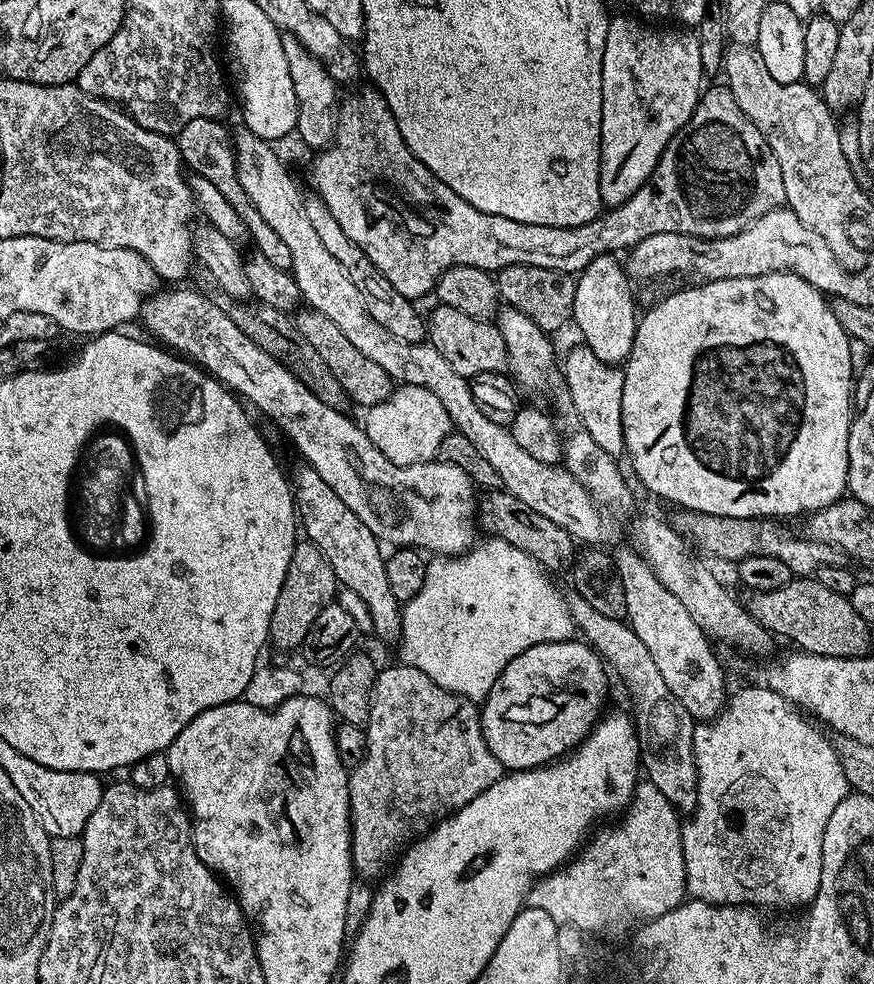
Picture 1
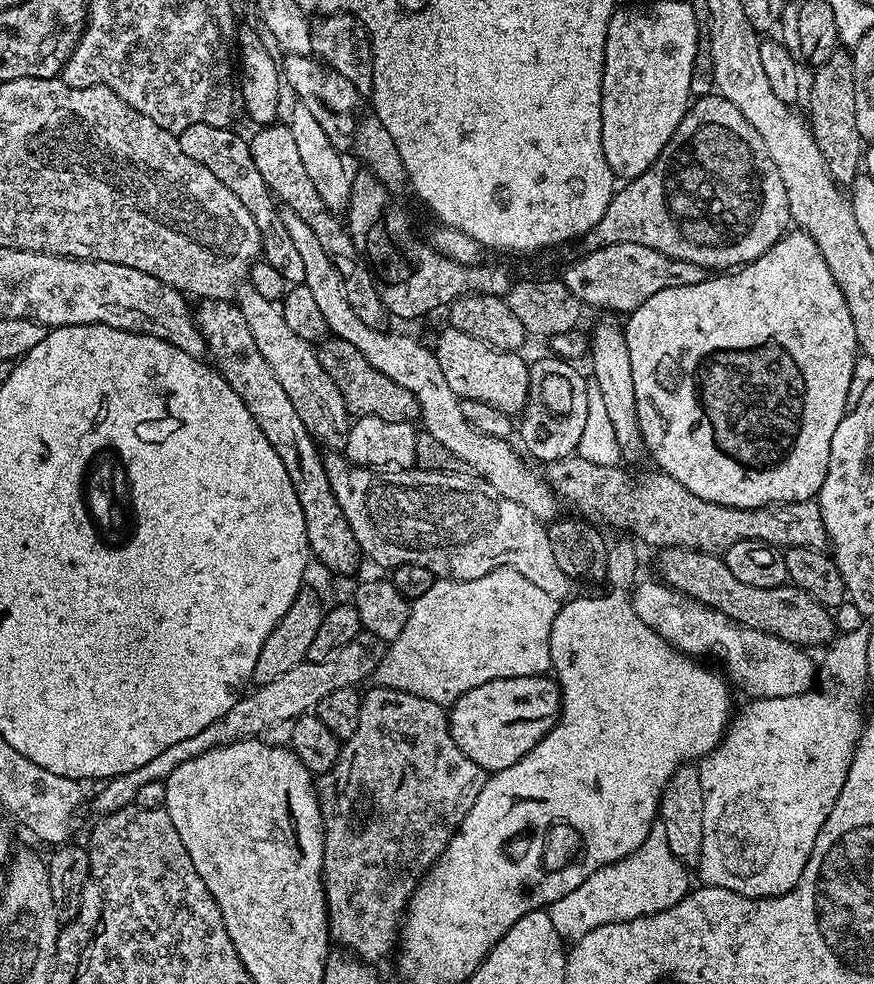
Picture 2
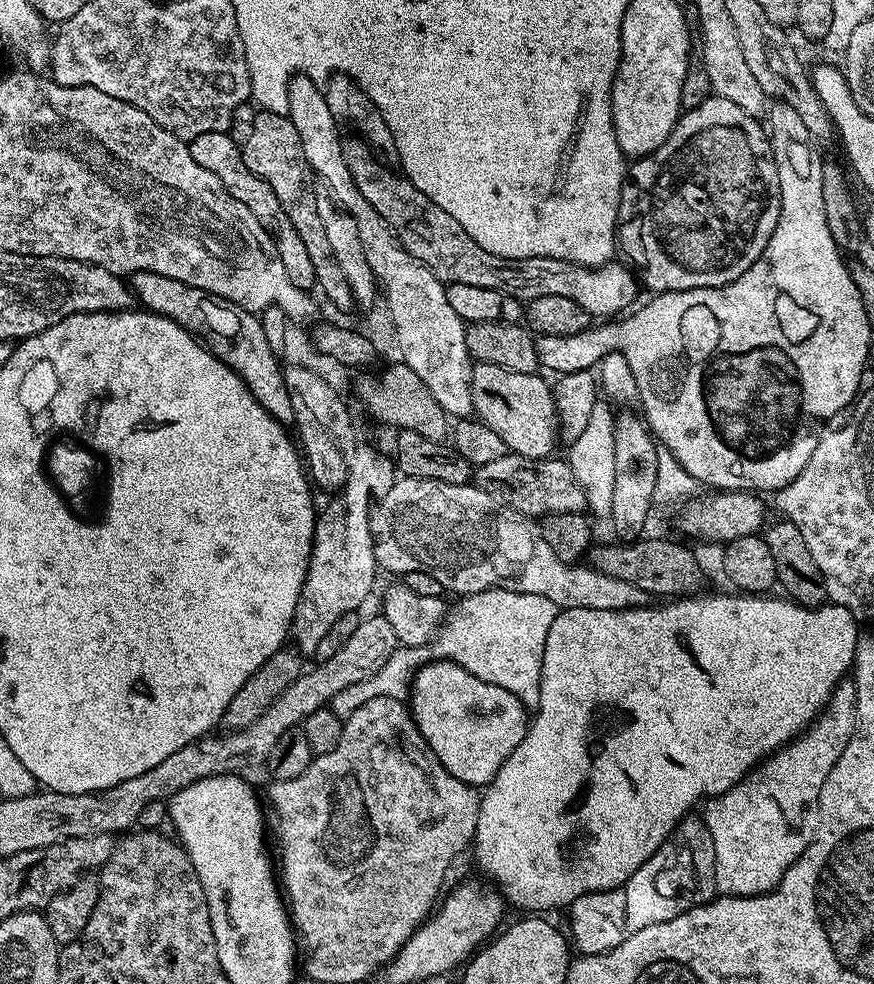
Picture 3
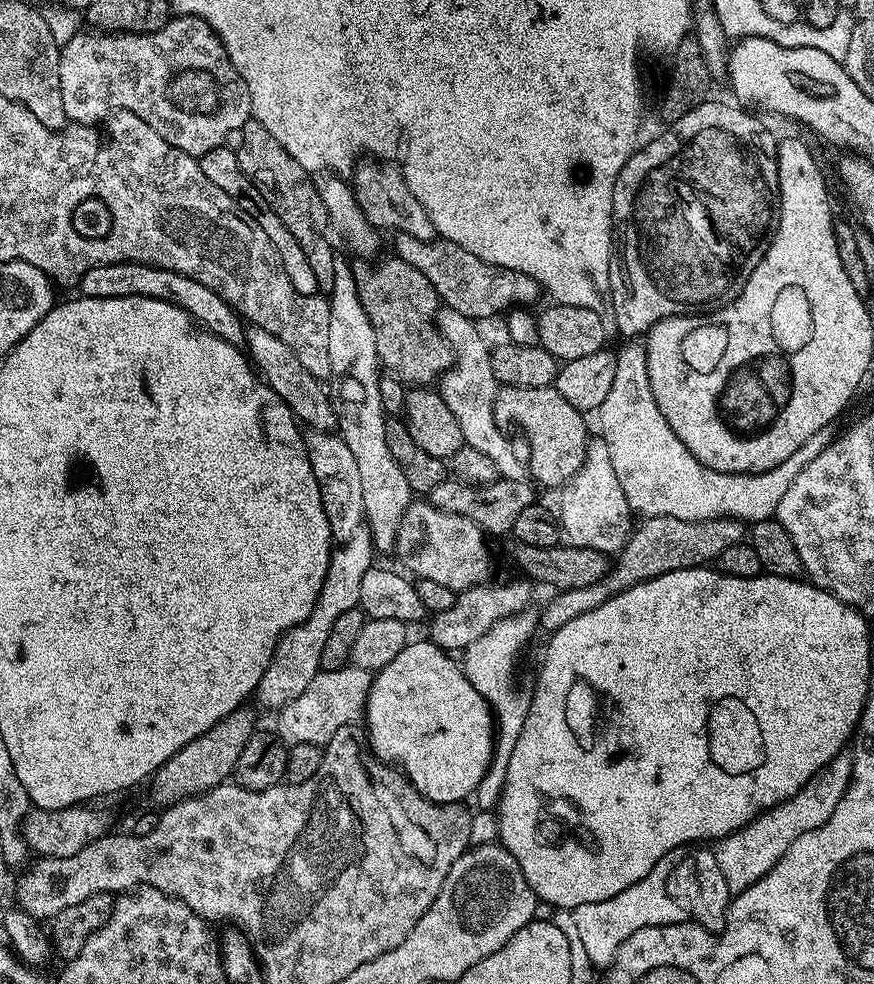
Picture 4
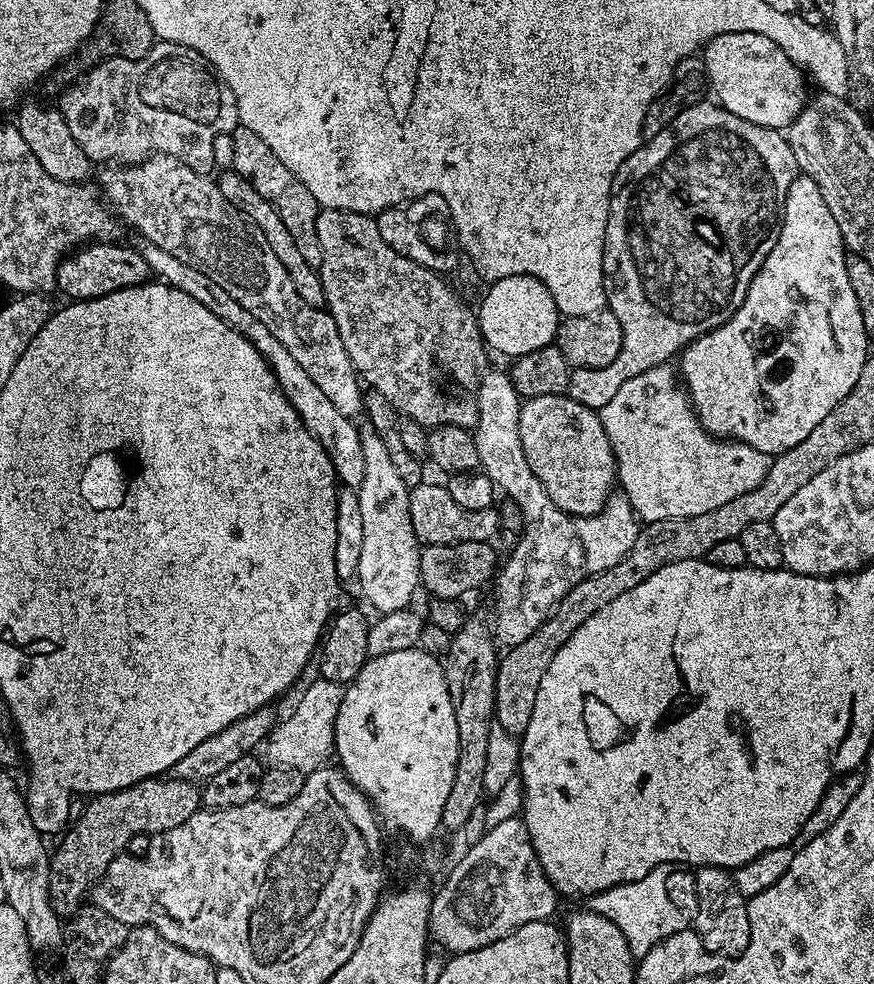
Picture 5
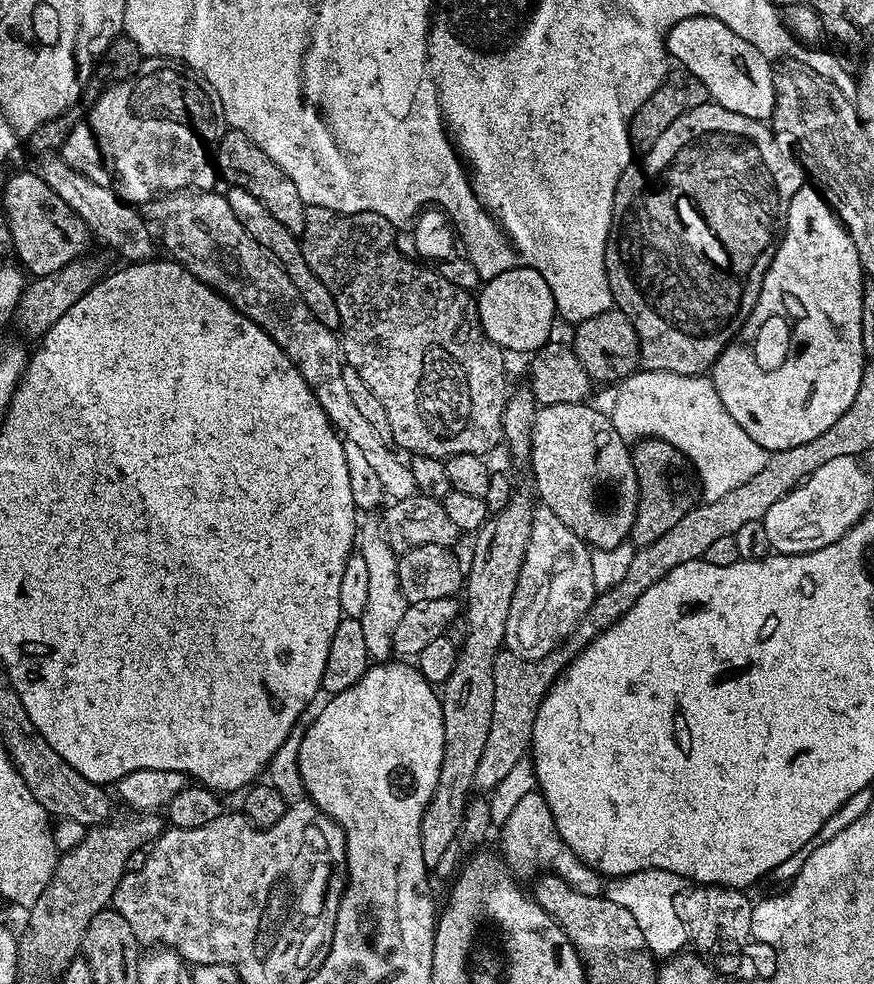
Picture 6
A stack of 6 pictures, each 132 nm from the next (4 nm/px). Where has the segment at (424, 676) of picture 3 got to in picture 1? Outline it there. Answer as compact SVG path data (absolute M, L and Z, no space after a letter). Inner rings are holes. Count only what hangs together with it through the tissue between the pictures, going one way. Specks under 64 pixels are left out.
M580 638L546 642L522 650L522 654L511 660L502 674L498 674L498 682L490 686L490 694L480 708L480 725L486 746L490 746L490 754L494 754L506 770L527 772L529 768L543 768L571 752L588 737L605 711L607 675L606 665L596 649Z

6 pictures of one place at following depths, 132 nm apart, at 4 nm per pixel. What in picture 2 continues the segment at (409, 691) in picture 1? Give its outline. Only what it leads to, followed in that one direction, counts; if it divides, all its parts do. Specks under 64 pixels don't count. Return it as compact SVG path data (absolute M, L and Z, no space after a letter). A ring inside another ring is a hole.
M372 686L369 689L369 692L365 691L362 696L357 729L354 730L352 737L343 741L338 762L318 780L320 813L324 819L324 896L328 899L328 930L331 939L341 944L337 944L341 949L347 950L364 962L380 960L388 951L388 955L393 951L398 940L400 925L406 915L408 899L414 894L424 875L434 867L436 861L447 850L450 838L460 827L462 818L470 814L474 798L482 794L482 786L489 777L489 773L485 772L482 766L474 763L460 749L458 742L454 742L445 705L393 688Z

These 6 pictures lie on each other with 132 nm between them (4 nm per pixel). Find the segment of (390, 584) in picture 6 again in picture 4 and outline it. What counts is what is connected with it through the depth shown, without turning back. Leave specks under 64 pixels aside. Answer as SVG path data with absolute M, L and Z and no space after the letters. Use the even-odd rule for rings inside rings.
M338 254L334 258L334 286L327 297L330 306L330 370L331 379L336 380L334 400L338 405L338 435L350 446L350 454L354 454L354 462L358 466L358 474L362 481L362 502L364 503L364 519L372 544L377 553L391 553L396 546L398 526L406 514L406 510L414 502L414 493L410 482L398 470L398 462L394 462L394 454L390 454L390 446L386 446L386 422L389 417L384 411L380 378L382 365L378 358L378 346L374 338L374 326L370 326L370 318L362 306L362 298L358 298L358 286L352 277L352 264L344 261Z

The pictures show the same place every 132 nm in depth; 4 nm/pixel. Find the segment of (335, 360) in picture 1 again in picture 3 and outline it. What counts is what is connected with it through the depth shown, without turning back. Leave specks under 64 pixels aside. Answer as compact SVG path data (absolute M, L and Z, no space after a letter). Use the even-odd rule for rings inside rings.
M395 362L385 372L373 371L364 374L356 384L356 396L364 403L364 408L376 420L389 424L392 430L414 430L414 434L422 434L422 438L430 438L430 442L445 443L450 436L450 417L438 406L434 394L410 366L403 362Z

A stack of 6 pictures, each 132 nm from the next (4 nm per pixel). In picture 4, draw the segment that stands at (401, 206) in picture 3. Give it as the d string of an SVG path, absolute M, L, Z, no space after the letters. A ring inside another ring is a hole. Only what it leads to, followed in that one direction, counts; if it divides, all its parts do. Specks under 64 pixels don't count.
M401 235L399 239L394 248L395 255L414 266L414 270L422 270L422 274L430 278L430 286L434 286L440 295L443 307L453 308L471 320L483 322L499 312L507 313L513 306L530 306L528 304L542 296L540 281L521 272L482 262L482 258L473 254L470 248L458 246L454 240L437 238L418 241L406 235Z

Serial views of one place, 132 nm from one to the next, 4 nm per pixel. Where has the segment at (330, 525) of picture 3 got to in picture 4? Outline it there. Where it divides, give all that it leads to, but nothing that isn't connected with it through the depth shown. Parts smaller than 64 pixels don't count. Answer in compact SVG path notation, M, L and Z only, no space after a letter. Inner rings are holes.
M364 526L333 551L326 578L322 582L322 590L318 594L318 602L314 602L314 610L310 610L310 618L285 632L272 651L270 662L254 693L254 700L262 707L273 710L285 708L287 704L294 702L294 698L298 698L298 694L302 694L302 690L306 690L306 686L310 686L310 682L314 682L314 678L322 671L322 649L330 635L330 629L337 618L346 614L346 610L359 605L362 578L374 566L375 560L372 559L377 559L377 556L376 547L372 544L372 535Z

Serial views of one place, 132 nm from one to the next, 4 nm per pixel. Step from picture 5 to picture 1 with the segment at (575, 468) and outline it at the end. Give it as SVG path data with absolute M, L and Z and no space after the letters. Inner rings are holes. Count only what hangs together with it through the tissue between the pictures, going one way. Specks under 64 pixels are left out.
M437 303L435 307L436 309L430 314L427 313L426 316L428 325L427 343L432 344L434 350L438 350L438 354L442 354L442 358L446 358L446 362L450 362L450 366L454 366L454 370L459 376L473 378L476 375L490 374L491 372L503 373L507 369L506 342L502 342L502 334L496 329L495 323L470 318L470 314L462 314L462 310L454 310L454 306Z

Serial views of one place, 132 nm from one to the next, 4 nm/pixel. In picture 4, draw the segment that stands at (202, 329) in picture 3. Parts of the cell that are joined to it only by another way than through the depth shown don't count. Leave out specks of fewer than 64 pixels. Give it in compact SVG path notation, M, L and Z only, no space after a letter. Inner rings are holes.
M122 262L121 264L107 264L94 266L86 270L78 281L80 296L90 298L158 298L176 304L192 317L193 321L204 320L203 327L209 332L215 332L223 340L228 340L237 346L243 345L246 340L246 328L241 317L229 306L220 295L202 282L194 282L194 278L186 278L186 274L178 274L174 270L159 268L153 264L139 264L138 262Z

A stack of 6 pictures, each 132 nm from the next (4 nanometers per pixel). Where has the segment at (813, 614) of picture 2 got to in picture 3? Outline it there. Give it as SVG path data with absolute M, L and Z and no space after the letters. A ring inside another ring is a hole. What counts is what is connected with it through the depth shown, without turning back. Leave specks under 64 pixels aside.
M644 539L593 547L586 557L587 563L610 578L622 578L622 582L638 586L638 590L648 593L652 598L683 598L701 591L700 564L690 549L672 540Z

